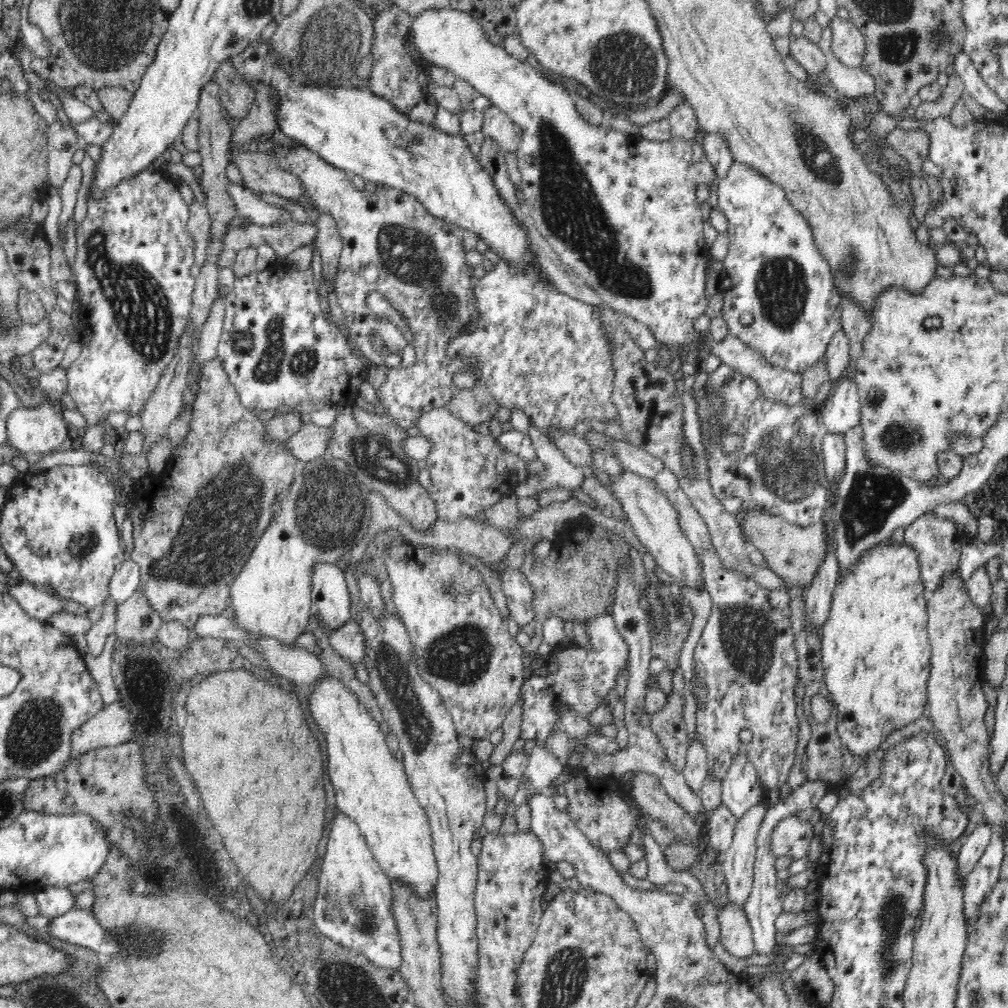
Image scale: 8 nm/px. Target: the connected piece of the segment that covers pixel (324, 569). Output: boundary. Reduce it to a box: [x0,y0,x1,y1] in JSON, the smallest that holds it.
[311,563,350,629]

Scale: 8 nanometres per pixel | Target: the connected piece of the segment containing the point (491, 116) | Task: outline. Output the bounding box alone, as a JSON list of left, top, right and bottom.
[480,106,521,154]

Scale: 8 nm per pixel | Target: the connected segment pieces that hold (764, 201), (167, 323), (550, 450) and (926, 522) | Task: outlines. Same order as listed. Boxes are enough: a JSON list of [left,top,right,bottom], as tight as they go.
[[717,161,842,373],[67,171,196,426],[514,424,586,498],[904,511,968,596]]

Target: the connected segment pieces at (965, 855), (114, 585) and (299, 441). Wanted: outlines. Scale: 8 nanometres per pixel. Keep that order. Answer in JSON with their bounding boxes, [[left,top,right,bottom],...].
[[956,824,994,881],[107,557,141,604],[285,420,333,465]]

